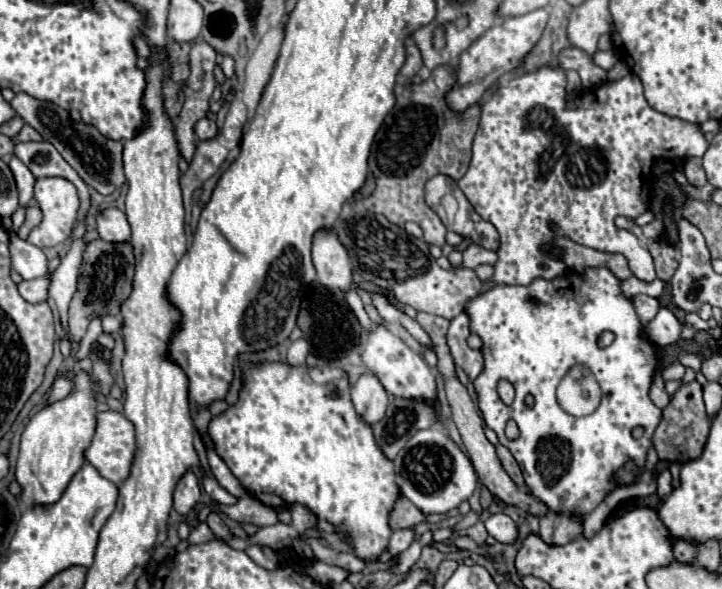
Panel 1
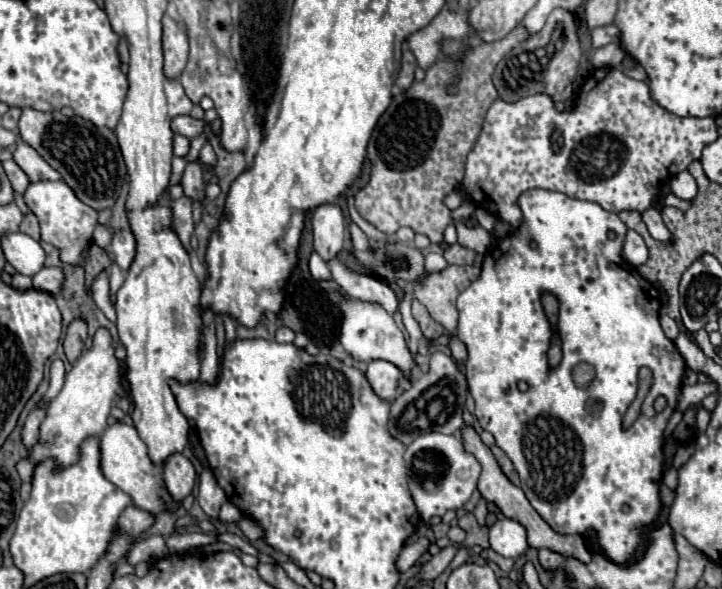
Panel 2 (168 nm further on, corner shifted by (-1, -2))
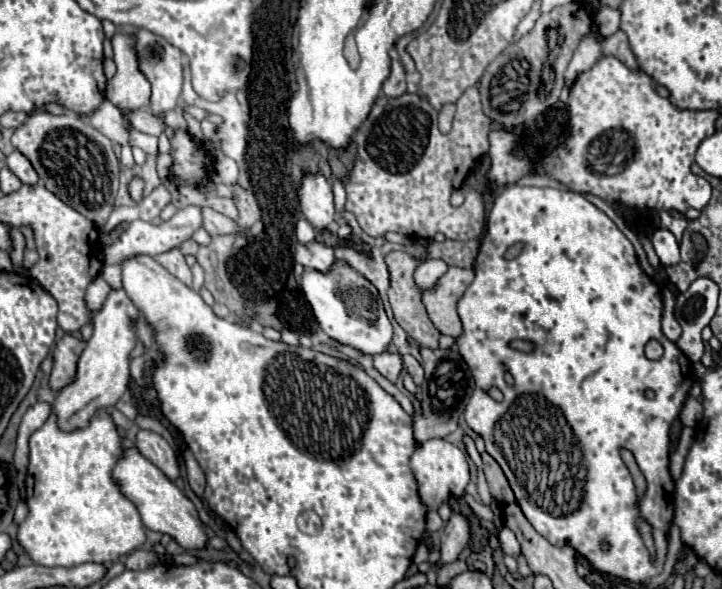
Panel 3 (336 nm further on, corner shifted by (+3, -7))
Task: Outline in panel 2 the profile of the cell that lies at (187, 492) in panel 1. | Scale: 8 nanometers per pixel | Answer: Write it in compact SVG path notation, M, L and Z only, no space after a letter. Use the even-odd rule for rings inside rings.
M172 453L162 465L162 473L164 473L164 483L176 501L182 501L192 491L196 481L196 471L194 465L182 453Z

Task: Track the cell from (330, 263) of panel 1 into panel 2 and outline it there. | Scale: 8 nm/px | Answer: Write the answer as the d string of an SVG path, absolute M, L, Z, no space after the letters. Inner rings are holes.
M336 203L318 205L312 213L314 251L322 259L334 259L344 245L344 215Z

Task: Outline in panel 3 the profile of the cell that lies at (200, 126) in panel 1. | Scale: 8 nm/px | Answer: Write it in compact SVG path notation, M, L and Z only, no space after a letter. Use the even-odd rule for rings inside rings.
M138 110L138 112L134 112L134 114L130 116L130 124L132 124L136 130L140 130L140 132L144 132L144 134L152 134L152 136L160 136L160 134L164 132L164 128L166 128L164 118L162 118L162 116L156 116L156 114L148 112L148 110Z

